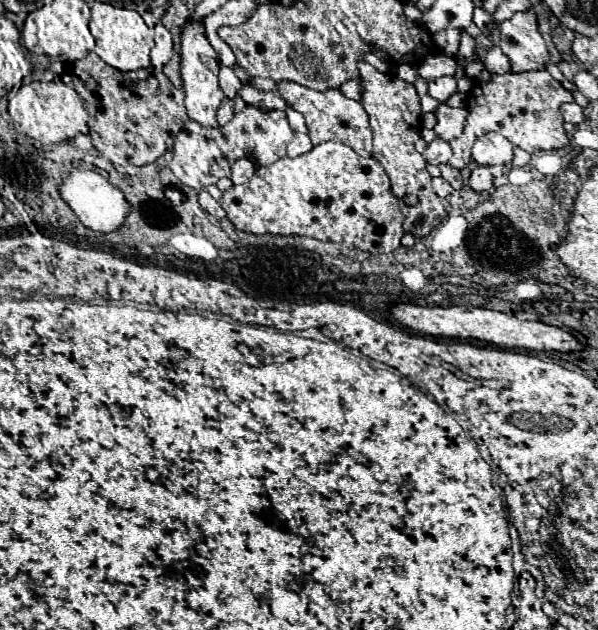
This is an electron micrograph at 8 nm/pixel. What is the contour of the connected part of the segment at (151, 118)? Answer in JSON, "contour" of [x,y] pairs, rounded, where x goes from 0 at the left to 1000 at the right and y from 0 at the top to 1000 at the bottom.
{"contour":[[[166,89],[139,92],[125,98],[119,137],[152,181],[145,200],[156,232],[189,260],[239,263],[259,257],[289,232],[289,219],[316,190],[306,165],[306,140],[293,140],[273,114],[256,108],[199,114]]]}

